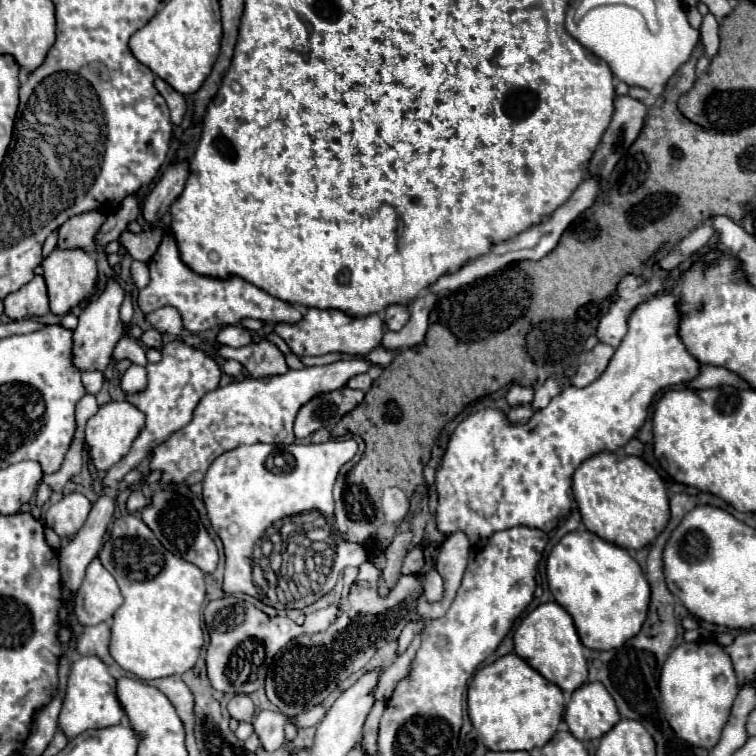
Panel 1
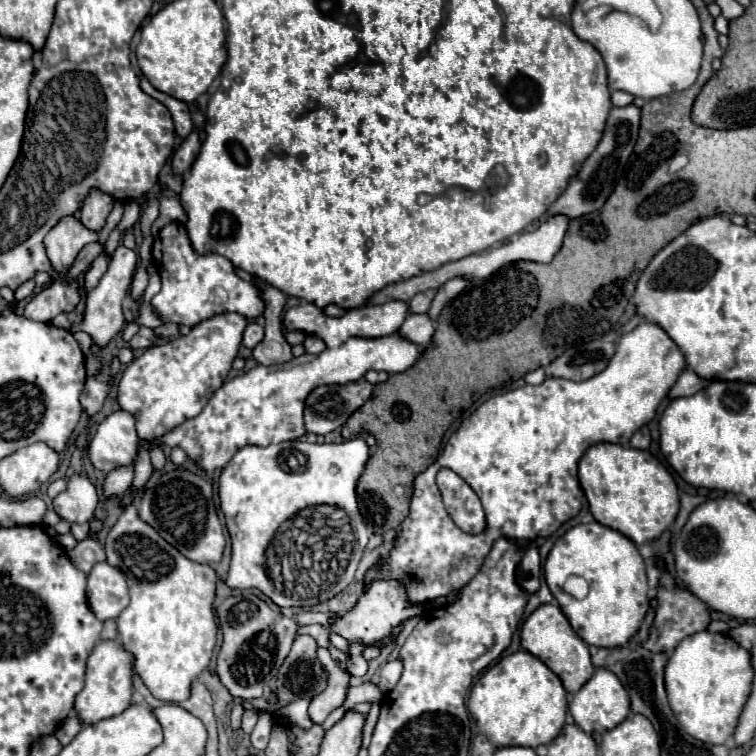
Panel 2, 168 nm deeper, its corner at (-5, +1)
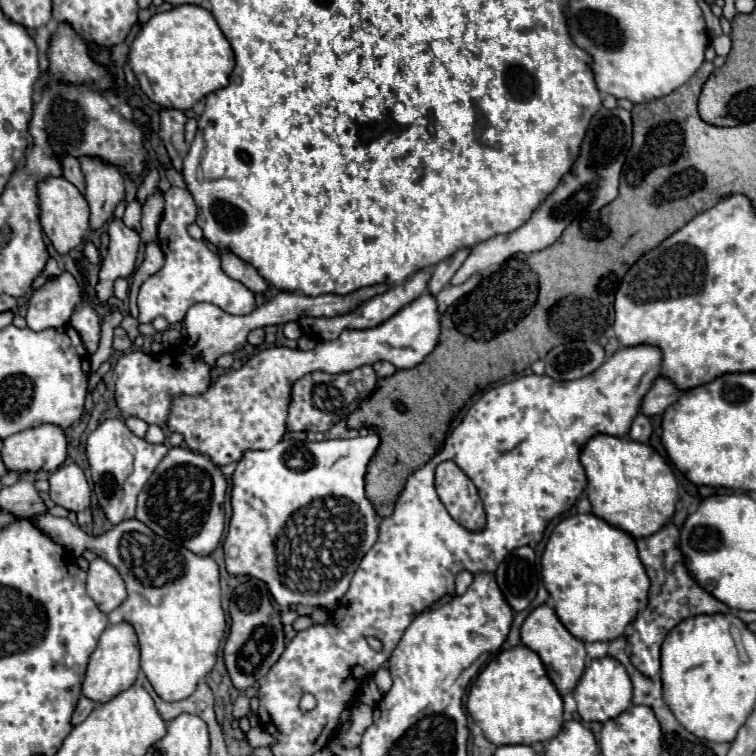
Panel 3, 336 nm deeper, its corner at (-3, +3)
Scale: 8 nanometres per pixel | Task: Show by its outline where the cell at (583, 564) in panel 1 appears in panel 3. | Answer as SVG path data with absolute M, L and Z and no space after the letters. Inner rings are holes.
M574 514L558 522L542 554L542 580L554 600L558 618L568 628L568 632L582 642L610 642L620 638L624 628L648 604L650 580L638 558L634 538L594 514Z

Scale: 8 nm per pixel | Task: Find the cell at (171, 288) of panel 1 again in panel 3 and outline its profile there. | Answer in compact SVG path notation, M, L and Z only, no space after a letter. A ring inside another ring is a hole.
M172 186L164 196L166 208L162 222L158 224L158 244L166 256L166 264L156 274L152 274L140 288L138 322L152 322L156 316L162 316L168 320L168 324L178 324L184 320L188 308L198 302L210 302L234 316L250 314L256 306L254 294L242 282L232 280L222 272L218 254L204 238L194 240L188 234L188 226L196 220L198 210L192 200L192 194L186 188Z

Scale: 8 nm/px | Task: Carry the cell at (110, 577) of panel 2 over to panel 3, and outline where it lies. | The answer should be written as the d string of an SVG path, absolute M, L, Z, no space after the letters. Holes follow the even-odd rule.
M94 558L88 570L88 594L98 608L108 614L126 600L124 580L106 560Z

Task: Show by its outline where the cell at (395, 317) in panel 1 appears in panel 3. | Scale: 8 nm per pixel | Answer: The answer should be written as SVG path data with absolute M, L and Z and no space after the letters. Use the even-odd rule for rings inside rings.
M462 248L462 250L454 252L452 256L448 256L446 260L442 260L440 264L436 264L436 268L432 272L432 278L430 278L430 284L428 284L432 294L438 294L444 286L450 284L450 278L464 264L464 260L468 258L468 252L470 252L470 248Z

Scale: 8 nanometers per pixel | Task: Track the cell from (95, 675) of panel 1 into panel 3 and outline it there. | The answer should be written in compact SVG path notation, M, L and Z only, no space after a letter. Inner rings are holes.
M128 622L112 624L102 632L94 654L90 656L86 678L82 684L82 694L94 702L108 702L112 696L128 690L136 682L138 670L140 670L140 650L138 650L138 636L132 624Z

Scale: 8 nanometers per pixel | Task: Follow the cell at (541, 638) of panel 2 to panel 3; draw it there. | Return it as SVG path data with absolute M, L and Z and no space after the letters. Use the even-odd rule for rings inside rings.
M542 604L530 612L530 616L524 620L520 632L522 632L522 644L540 656L540 660L544 662L544 668L548 672L548 678L552 680L552 684L556 686L560 696L570 694L576 688L576 684L578 684L578 680L586 668L588 656L584 650L584 642L574 638L564 628L564 624L560 624L556 612L546 604Z

